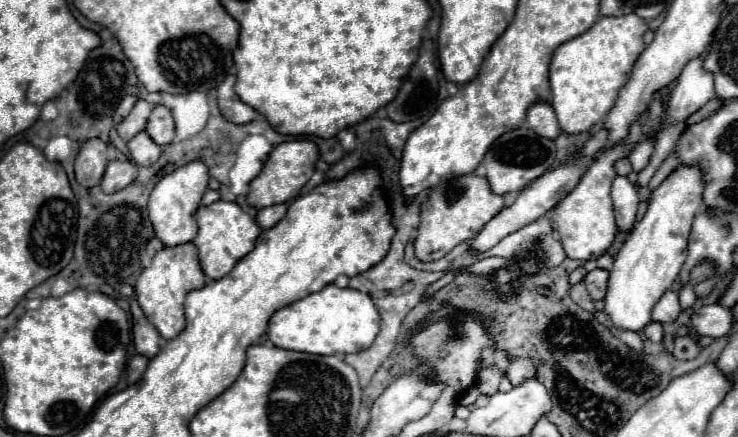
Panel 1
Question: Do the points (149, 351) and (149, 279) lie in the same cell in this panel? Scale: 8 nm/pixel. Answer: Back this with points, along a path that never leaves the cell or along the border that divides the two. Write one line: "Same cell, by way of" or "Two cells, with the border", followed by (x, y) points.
Two cells, with the border (134, 299), (142, 308), (146, 319), (158, 330), (163, 341)

